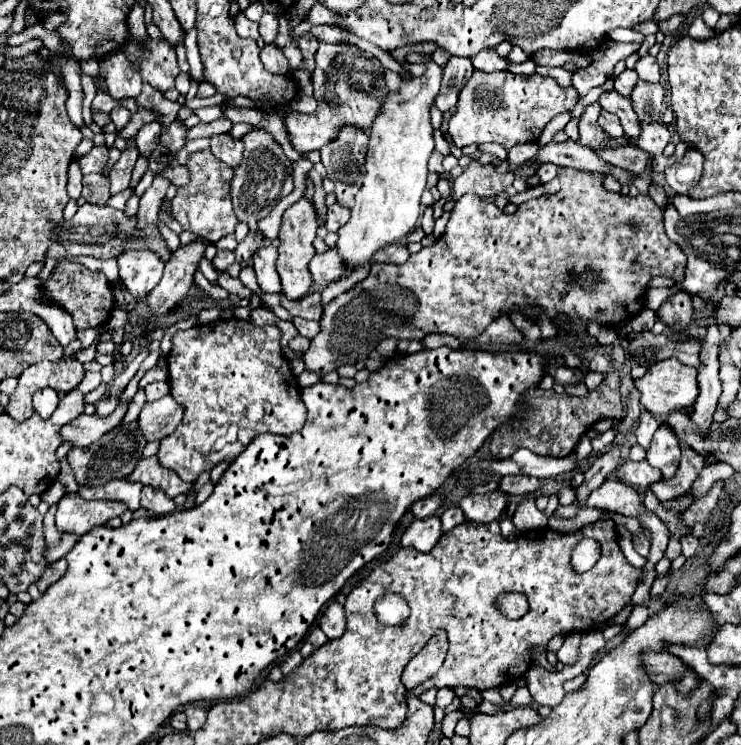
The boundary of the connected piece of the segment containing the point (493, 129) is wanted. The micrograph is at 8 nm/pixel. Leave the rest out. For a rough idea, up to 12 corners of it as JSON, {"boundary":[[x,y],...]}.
{"boundary":[[474,71],[456,147],[538,141],[578,103],[552,77]]}

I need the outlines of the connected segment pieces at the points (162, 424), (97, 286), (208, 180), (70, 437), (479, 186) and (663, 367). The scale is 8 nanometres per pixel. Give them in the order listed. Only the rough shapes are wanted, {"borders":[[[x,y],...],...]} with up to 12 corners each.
{"borders":[[[164,395],[146,403],[138,427],[146,441],[162,441],[182,419],[182,407]],[[58,261],[42,293],[88,329],[110,319],[114,287],[100,271]],[[206,149],[190,155],[190,183],[172,213],[216,243],[234,233],[232,171]],[[126,403],[108,417],[80,415],[60,429],[64,443],[90,447],[120,425]],[[472,159],[454,179],[452,197],[494,197],[516,179],[494,163]],[[678,359],[636,379],[640,403],[662,417],[692,407],[696,369]]]}

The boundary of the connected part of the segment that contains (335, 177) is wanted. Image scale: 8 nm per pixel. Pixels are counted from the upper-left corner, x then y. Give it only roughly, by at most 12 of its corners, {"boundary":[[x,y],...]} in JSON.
{"boundary":[[356,127],[320,149],[338,203],[352,207],[368,135]]}

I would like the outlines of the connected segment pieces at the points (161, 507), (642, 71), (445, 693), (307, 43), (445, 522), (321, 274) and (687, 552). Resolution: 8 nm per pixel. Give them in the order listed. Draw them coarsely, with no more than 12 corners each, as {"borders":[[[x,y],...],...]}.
{"borders":[[[154,487],[142,489],[142,507],[156,517],[176,511],[174,501]],[[656,57],[638,59],[636,73],[642,81],[656,83],[660,67]],[[438,689],[436,705],[450,709],[456,695],[452,689]],[[310,33],[300,37],[298,45],[306,61],[306,71],[314,71],[316,37]],[[450,507],[440,515],[442,531],[454,529],[466,519],[458,507]],[[336,249],[316,253],[310,273],[324,287],[346,273]],[[694,535],[680,537],[682,555],[688,559],[696,553],[698,539]]]}

